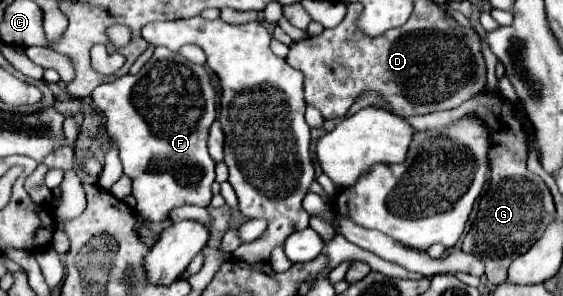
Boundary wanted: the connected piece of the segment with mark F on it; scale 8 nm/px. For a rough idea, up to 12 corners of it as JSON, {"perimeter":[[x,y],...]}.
{"perimeter":[[155,48],[91,94],[161,224],[207,206],[217,90],[205,66]]}

